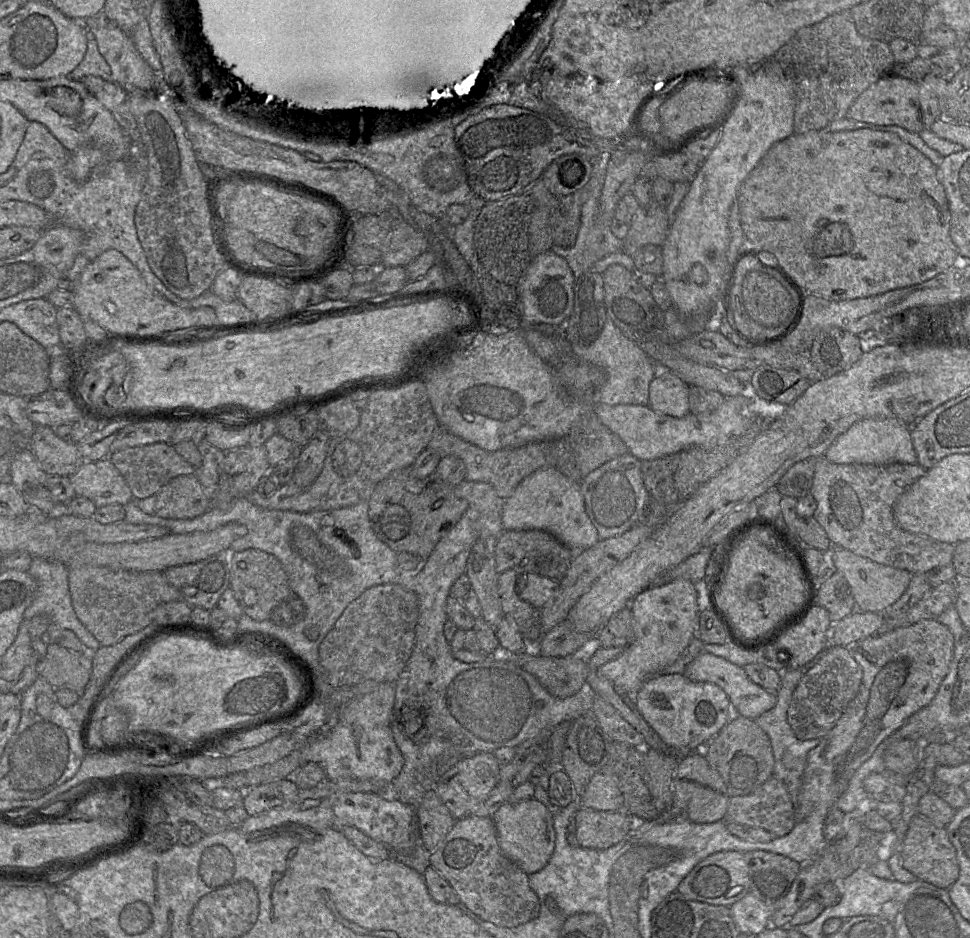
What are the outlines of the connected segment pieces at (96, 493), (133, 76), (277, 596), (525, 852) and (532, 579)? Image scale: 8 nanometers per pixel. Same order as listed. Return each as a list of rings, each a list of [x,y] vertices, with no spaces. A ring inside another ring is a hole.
[[[109,457],[85,461],[69,478],[76,495],[90,499],[96,507],[126,505],[134,498],[126,480]]]
[[[103,12],[90,16],[86,20],[86,29],[93,34],[97,47],[111,70],[111,80],[124,89],[154,91],[154,72],[135,47],[128,33],[110,21]]]
[[[249,548],[230,554],[230,585],[242,612],[256,621],[269,619],[272,610],[287,601],[291,592],[286,572],[282,564],[272,554]]]
[[[535,799],[524,802],[507,802],[492,816],[496,827],[499,848],[503,855],[522,871],[531,875],[549,862],[556,842],[553,809]]]
[[[522,574],[517,579],[516,591],[522,600],[540,609],[553,595],[558,582],[536,574]]]

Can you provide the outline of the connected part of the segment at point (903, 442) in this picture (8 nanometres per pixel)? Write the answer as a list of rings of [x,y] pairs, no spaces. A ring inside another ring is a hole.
[[[868,418],[854,423],[846,432],[835,439],[825,452],[824,457],[836,464],[918,464],[910,426],[893,418]]]

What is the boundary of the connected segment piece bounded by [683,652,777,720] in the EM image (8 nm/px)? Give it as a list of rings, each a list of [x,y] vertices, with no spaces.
[[[701,652],[685,668],[683,675],[692,681],[713,683],[720,687],[728,696],[733,710],[739,715],[749,719],[755,719],[762,713],[772,709],[777,697],[764,688],[752,682],[743,667],[737,666],[730,661],[715,656],[708,652]]]

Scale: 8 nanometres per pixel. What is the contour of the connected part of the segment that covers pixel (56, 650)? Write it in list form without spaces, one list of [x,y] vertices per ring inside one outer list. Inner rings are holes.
[[[48,642],[45,657],[37,664],[39,677],[54,688],[66,687],[81,695],[92,669],[91,653],[77,652]]]

